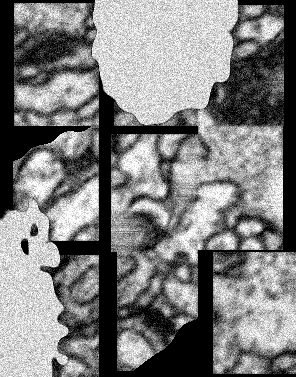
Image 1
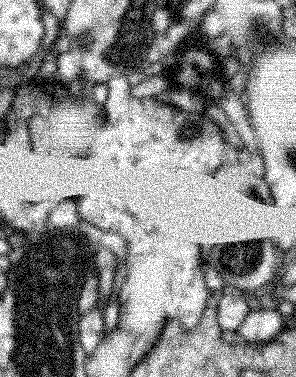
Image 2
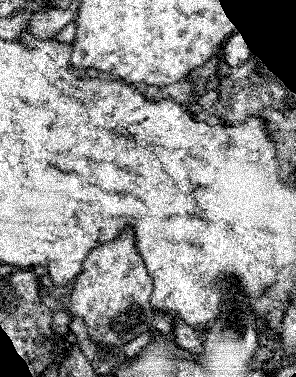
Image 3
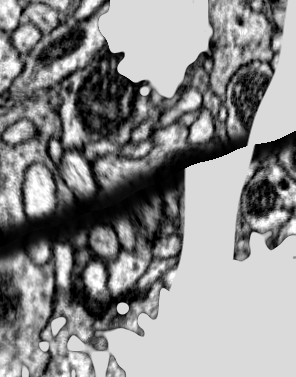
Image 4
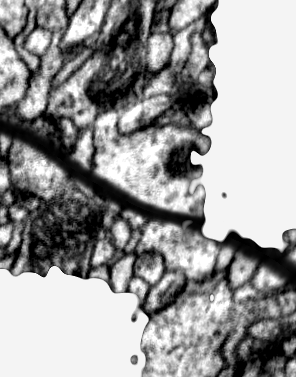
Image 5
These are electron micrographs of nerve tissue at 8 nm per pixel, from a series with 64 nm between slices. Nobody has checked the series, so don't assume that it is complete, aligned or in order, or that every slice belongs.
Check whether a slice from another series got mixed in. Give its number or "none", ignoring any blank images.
3

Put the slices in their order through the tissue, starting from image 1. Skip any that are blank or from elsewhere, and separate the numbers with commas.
1, 2, 5, 4

